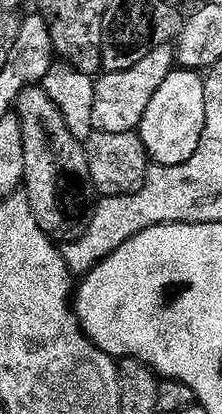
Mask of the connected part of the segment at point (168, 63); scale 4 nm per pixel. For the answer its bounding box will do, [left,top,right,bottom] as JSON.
[93,44,177,133]

